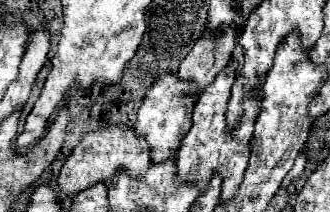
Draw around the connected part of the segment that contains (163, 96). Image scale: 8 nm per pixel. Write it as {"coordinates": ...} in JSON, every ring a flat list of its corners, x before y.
{"coordinates":[[173,73,161,75,151,89,147,91,141,109,137,113,137,123,135,123,135,133,139,133,151,147,151,161,153,165,173,161,177,157,179,145,183,135,191,129,191,111,195,105,193,97,181,97,183,93,195,93,195,85,189,85,185,81,179,81]]}

